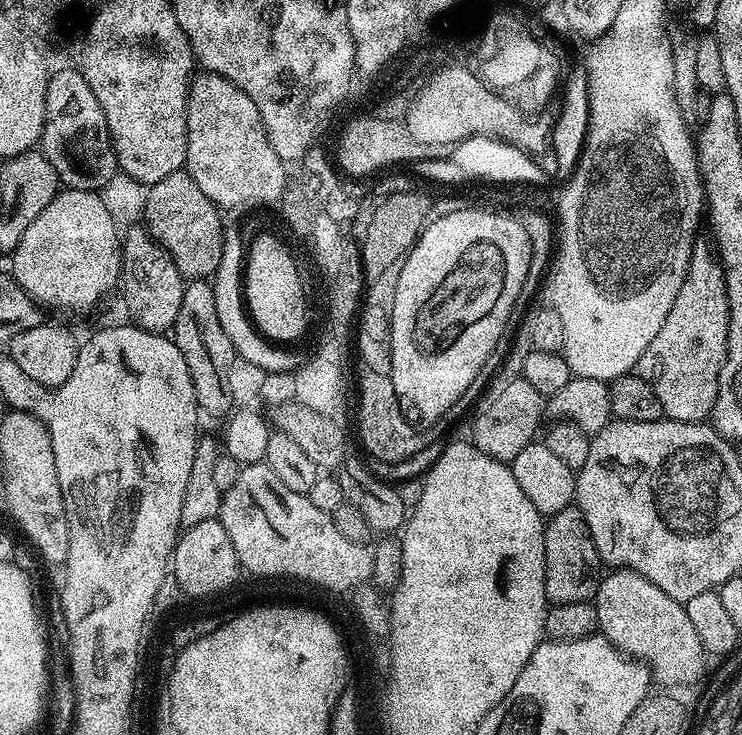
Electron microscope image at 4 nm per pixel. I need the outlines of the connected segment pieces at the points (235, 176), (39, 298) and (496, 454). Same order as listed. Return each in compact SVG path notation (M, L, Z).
M201 71L193 75L188 86L188 105L186 106L186 158L184 168L194 178L198 190L210 198L216 207L228 212L251 213L251 208L260 208L263 204L279 205L286 191L284 184L285 161L274 154L270 142L266 138L266 130L262 126L262 118L258 114L258 106L237 90L236 84L213 72Z
M64 188L22 234L22 242L10 254L10 275L41 306L88 308L117 287L121 243L100 192Z
M516 374L509 380L504 379L493 380L492 385L484 391L484 397L477 402L470 416L470 421L472 420L470 440L478 450L482 450L482 454L495 460L511 462L514 458L518 458L518 454L522 450L526 450L528 444L537 439L536 431L540 428L540 419L545 419L546 416L546 400L545 397L538 394L538 390L534 390L534 386L530 386L530 382L524 380L523 375Z

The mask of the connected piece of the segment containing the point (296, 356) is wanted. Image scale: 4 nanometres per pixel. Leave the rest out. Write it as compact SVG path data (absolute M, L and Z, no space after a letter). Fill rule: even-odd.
M221 258L218 266L210 277L210 283L214 288L214 310L217 311L218 322L221 323L222 330L226 333L226 338L230 339L231 345L238 358L250 362L257 371L263 373L282 373L296 371L297 368L303 367L308 360L308 356L296 350L294 346L283 346L275 344L268 340L257 331L255 325L247 314L247 307L243 299L243 271L245 261L228 260ZM222 280L224 280L225 288L222 288Z

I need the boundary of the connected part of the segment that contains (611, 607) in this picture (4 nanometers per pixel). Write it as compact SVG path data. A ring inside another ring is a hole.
M609 571L601 579L594 603L602 635L619 652L646 666L655 683L657 680L660 684L692 684L703 674L706 653L684 604L670 598L642 574Z

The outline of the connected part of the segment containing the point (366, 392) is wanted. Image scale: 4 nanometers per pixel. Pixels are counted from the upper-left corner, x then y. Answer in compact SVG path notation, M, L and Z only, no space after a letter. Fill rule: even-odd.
M364 370L360 376L360 440L364 443L364 448L369 452L372 460L382 462L402 462L410 458L410 454L418 454L425 444L429 443L430 436L427 431L417 430L404 420L404 415L400 412L400 403L394 390L394 382L391 376L386 374L374 374Z

